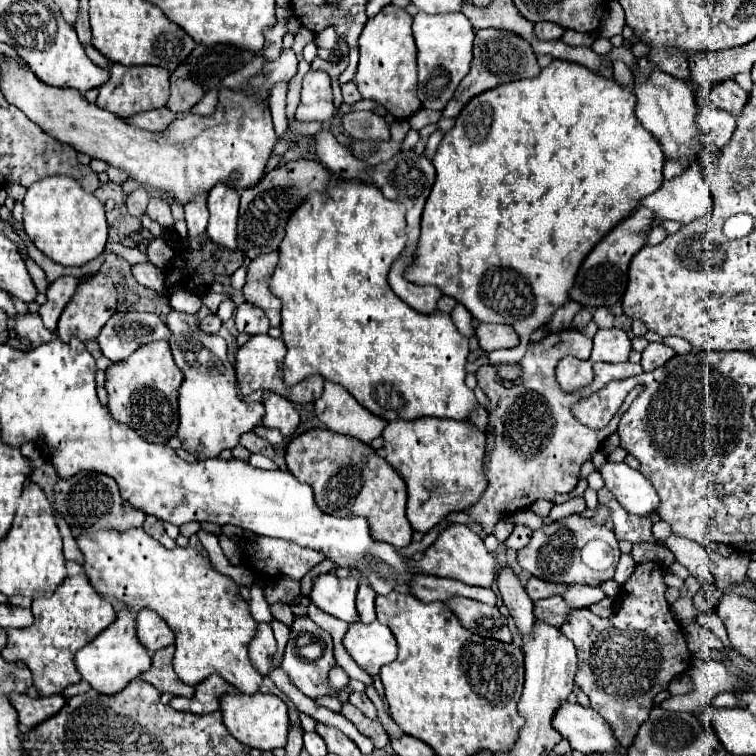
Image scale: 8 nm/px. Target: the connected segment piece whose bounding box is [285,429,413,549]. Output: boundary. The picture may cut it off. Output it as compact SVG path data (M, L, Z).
M311 429L295 437L287 445L287 469L315 491L315 503L331 515L349 517L361 515L369 519L375 539L395 547L407 547L413 537L413 527L405 515L407 487L393 467L379 457L369 445L355 437L345 437L329 429Z

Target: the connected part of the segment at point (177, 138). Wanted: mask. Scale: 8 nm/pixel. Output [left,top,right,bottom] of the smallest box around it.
[1,59,277,207]

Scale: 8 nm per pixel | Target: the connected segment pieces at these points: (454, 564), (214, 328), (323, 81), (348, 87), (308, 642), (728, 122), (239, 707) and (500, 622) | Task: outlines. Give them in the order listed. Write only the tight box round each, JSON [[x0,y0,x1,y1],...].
[[417,523,501,587],[201,315,221,333],[295,71,335,123],[341,81,361,105],[281,615,335,699],[699,103,735,147],[221,693,291,751],[447,597,511,643]]

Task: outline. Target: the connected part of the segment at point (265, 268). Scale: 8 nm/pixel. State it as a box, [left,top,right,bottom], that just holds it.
[243,251,281,327]

